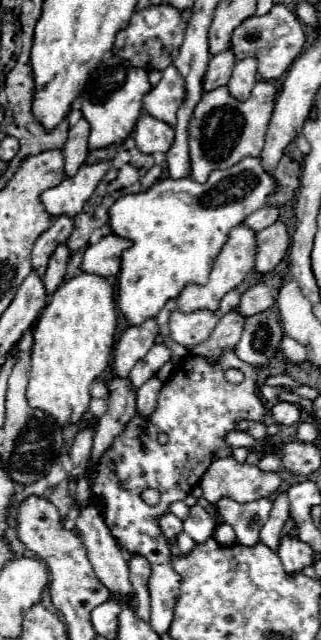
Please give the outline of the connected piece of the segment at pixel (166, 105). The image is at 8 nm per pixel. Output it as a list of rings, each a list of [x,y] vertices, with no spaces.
[[[168,66],[162,72],[160,82],[144,96],[142,106],[154,118],[174,126],[178,104],[182,104],[182,96],[184,96],[184,80],[174,66]]]

